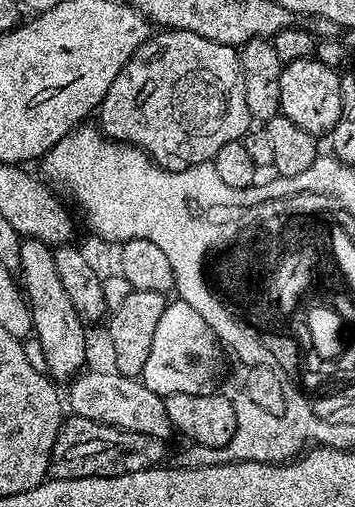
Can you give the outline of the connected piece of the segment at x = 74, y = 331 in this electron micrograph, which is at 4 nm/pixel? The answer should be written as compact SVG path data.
M23 238L17 282L25 295L25 301L31 313L33 338L39 341L39 346L43 349L42 365L56 383L66 383L88 365L88 327L77 316L69 295L65 293L65 287L61 285L54 249L36 238Z

